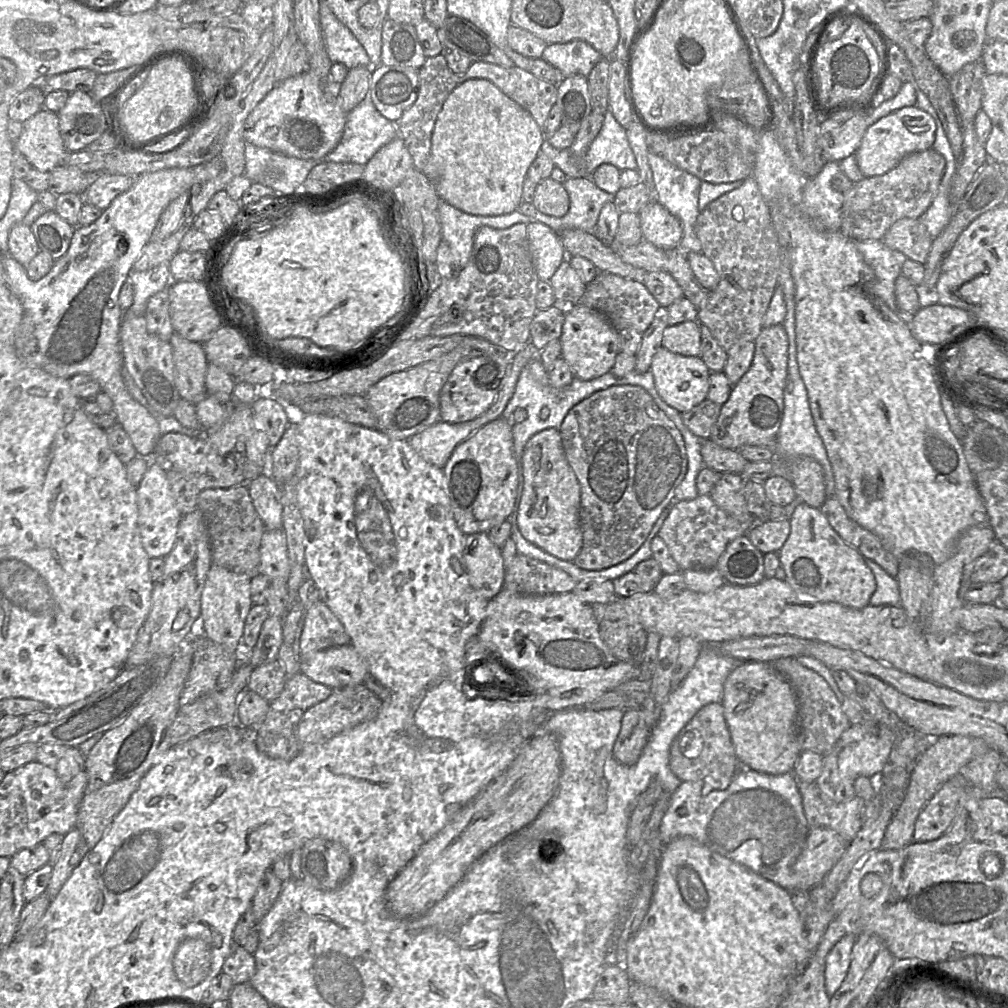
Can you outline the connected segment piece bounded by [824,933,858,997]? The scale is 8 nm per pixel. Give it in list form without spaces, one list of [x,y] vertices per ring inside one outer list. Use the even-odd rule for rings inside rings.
[[[845,934],[830,950],[825,963],[825,988],[833,996],[844,981],[851,963],[851,953],[857,934]]]

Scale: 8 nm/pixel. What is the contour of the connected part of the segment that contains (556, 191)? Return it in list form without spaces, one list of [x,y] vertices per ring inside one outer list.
[[[549,177],[537,184],[532,204],[546,215],[562,217],[569,210],[570,199],[564,185]]]

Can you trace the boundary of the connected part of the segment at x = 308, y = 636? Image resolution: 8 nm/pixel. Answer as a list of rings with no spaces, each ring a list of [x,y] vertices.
[[[321,600],[306,612],[299,642],[298,658],[335,646],[351,644],[351,638],[344,625]]]

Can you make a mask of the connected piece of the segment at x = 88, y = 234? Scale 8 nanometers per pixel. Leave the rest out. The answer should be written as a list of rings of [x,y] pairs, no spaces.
[[[218,155],[196,166],[165,169],[137,177],[133,186],[117,196],[102,212],[99,219],[88,226],[75,227],[67,253],[56,260],[50,272],[38,281],[32,281],[27,275],[26,267],[10,254],[1,254],[7,283],[20,298],[24,309],[24,316],[15,336],[17,356],[25,364],[55,377],[71,378],[78,374],[90,375],[99,383],[101,392],[111,398],[117,423],[129,436],[137,453],[144,458],[153,456],[162,433],[156,418],[132,397],[124,383],[119,338],[124,311],[118,303],[119,293],[131,273],[133,264],[148,244],[166,207],[182,193],[189,192],[194,184],[201,184],[216,177],[221,170],[222,161]]]

